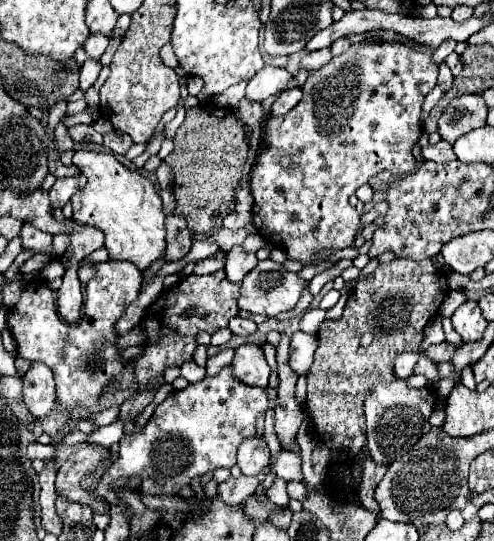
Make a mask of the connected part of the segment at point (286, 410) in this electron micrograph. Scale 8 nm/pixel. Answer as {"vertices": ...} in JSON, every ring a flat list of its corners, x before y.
{"vertices":[[281,336,281,342,277,346,277,364,279,364,277,392,279,396,277,396,277,406,275,406,275,432,277,432,277,438,283,450,293,450,295,436,303,420,303,410,295,398,297,374,289,368,287,356,289,356,289,338]]}

